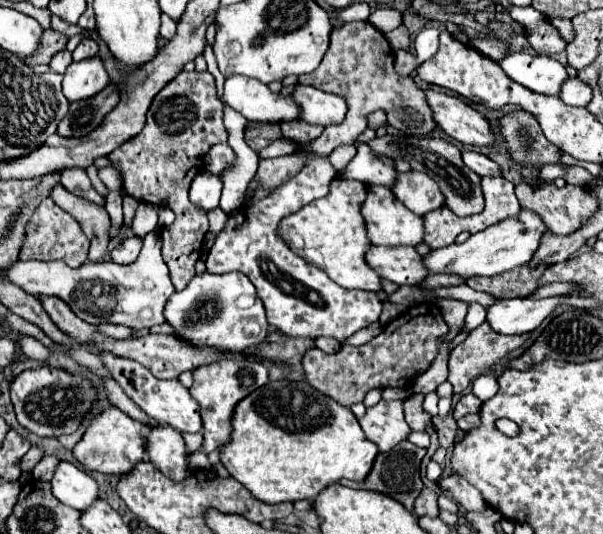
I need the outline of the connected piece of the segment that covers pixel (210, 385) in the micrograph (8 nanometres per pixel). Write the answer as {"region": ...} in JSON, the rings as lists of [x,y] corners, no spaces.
{"region":[[[230,358],[230,360],[218,360],[212,364],[198,366],[192,370],[194,384],[190,386],[192,398],[196,398],[202,414],[202,434],[204,434],[204,452],[210,454],[218,446],[226,444],[230,440],[230,418],[234,406],[248,396],[252,390],[264,386],[268,382],[268,368],[262,362],[248,360],[248,358]]]}

